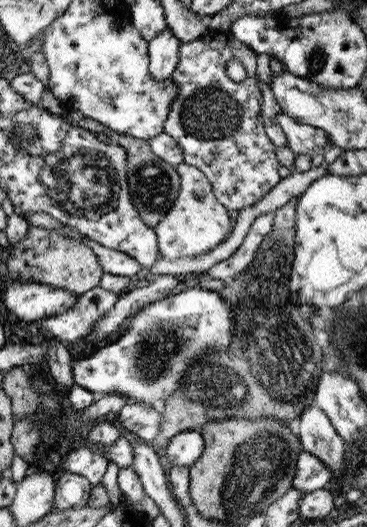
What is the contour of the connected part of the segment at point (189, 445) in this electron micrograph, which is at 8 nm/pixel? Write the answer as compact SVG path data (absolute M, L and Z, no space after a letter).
M200 430L185 431L172 437L164 450L168 469L173 466L192 466L203 453L204 440Z

